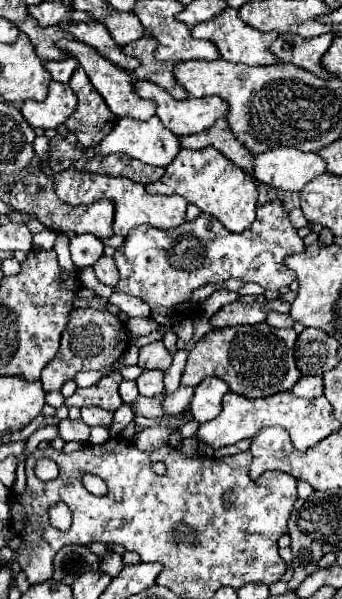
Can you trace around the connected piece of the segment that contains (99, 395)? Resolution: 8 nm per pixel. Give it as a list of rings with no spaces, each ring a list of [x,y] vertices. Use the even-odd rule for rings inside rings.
[[[113,372],[109,376],[103,376],[99,382],[95,382],[93,386],[89,388],[77,388],[69,398],[65,398],[65,406],[99,406],[99,408],[105,408],[105,410],[111,410],[115,412],[123,400],[117,392],[119,384],[121,384],[123,376],[121,372]]]

